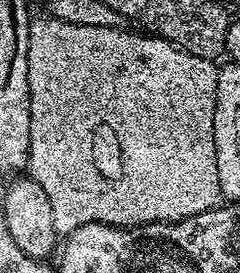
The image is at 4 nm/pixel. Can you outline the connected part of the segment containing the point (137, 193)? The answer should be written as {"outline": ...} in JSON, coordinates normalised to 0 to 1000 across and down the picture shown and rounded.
{"outline":[[[150,66],[121,106],[121,341],[129,344],[129,440],[121,443],[121,560],[113,564],[113,612],[125,652],[188,692],[204,722],[204,751],[221,766],[221,824],[250,864],[275,868],[321,842],[338,824],[371,817],[467,817],[479,832],[575,828],[588,817],[733,817],[771,795],[804,795],[842,773],[867,773],[917,755],[929,711],[921,707],[921,663],[904,648],[904,546],[888,516],[888,399],[904,370],[904,267],[913,245],[875,216],[842,216],[783,187],[758,187],[750,172],[708,158],[696,143],[658,139],[625,121],[575,121],[558,128],[533,106],[492,99],[408,99],[404,92],[304,92],[275,84],[267,70]]]}

